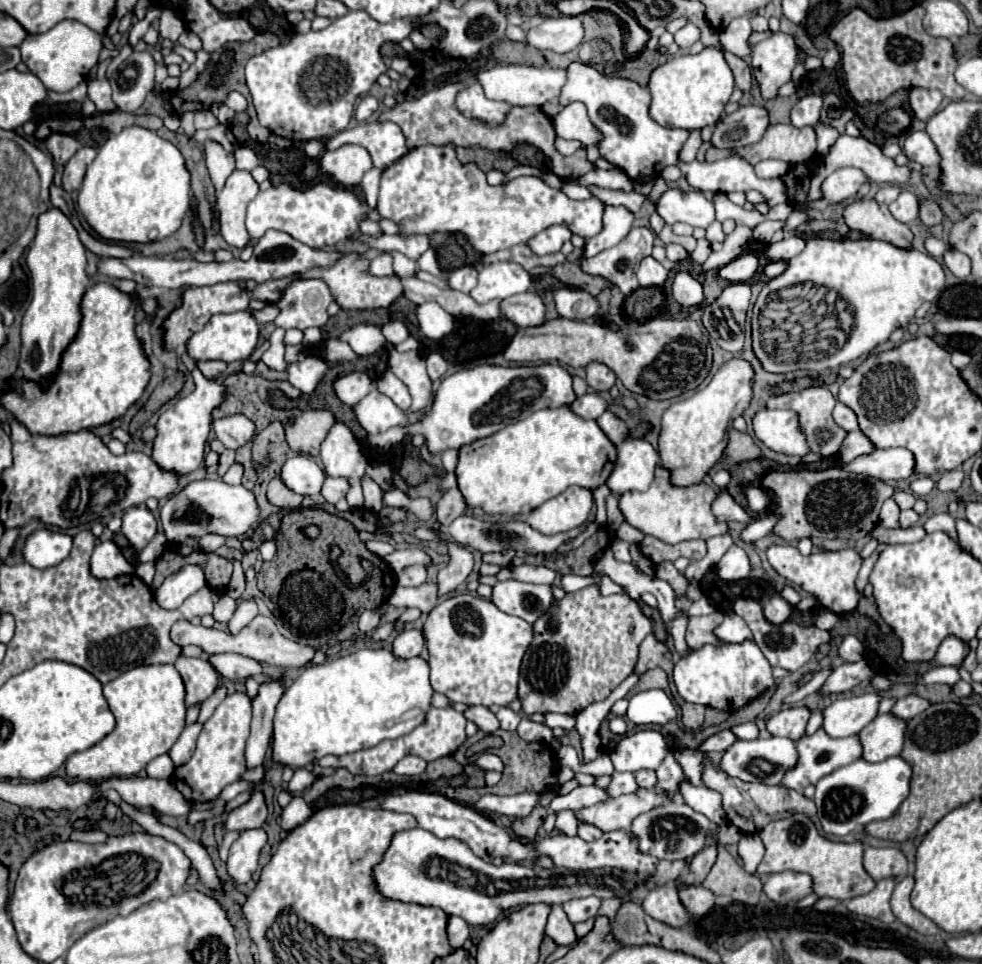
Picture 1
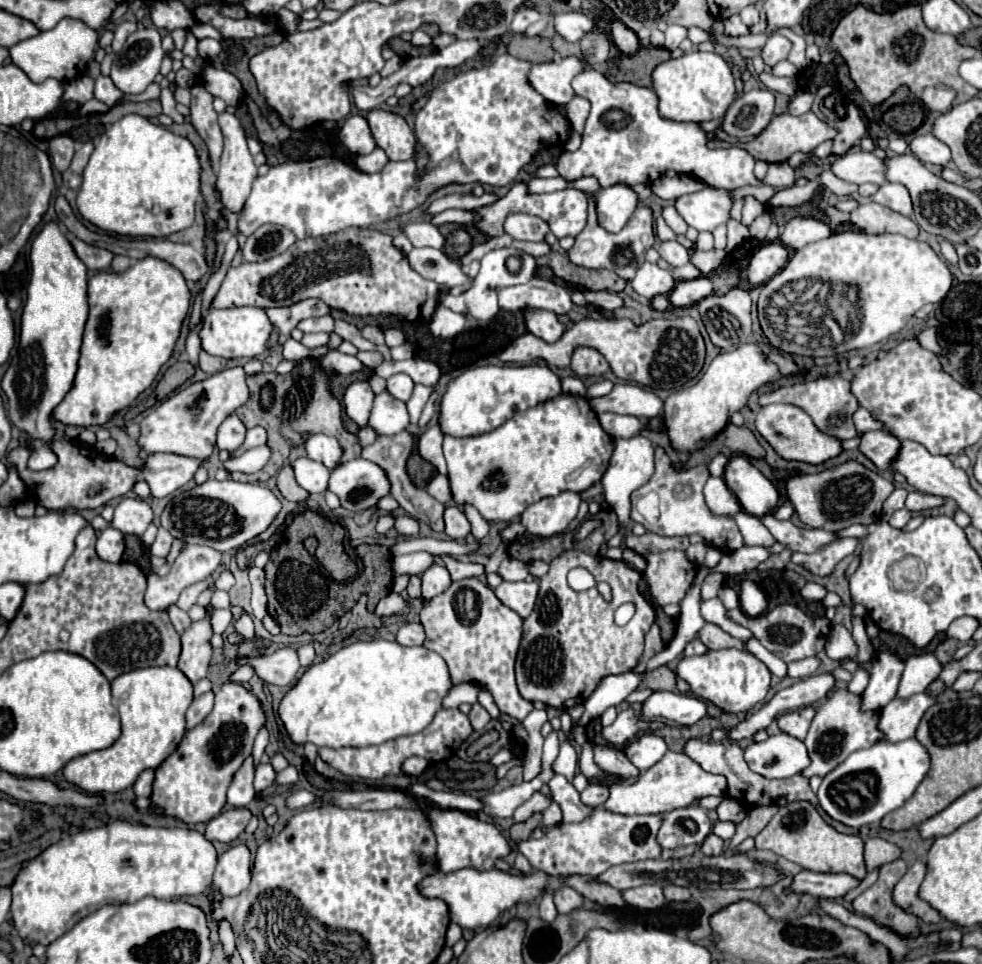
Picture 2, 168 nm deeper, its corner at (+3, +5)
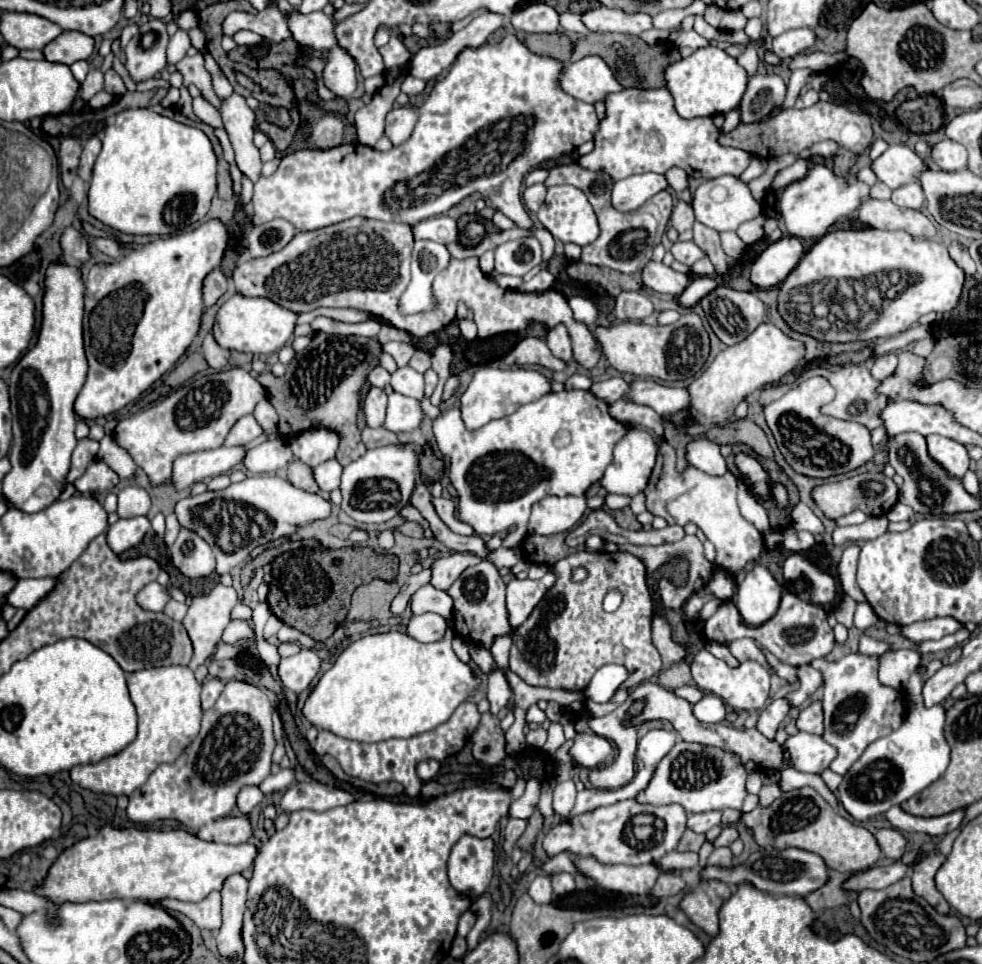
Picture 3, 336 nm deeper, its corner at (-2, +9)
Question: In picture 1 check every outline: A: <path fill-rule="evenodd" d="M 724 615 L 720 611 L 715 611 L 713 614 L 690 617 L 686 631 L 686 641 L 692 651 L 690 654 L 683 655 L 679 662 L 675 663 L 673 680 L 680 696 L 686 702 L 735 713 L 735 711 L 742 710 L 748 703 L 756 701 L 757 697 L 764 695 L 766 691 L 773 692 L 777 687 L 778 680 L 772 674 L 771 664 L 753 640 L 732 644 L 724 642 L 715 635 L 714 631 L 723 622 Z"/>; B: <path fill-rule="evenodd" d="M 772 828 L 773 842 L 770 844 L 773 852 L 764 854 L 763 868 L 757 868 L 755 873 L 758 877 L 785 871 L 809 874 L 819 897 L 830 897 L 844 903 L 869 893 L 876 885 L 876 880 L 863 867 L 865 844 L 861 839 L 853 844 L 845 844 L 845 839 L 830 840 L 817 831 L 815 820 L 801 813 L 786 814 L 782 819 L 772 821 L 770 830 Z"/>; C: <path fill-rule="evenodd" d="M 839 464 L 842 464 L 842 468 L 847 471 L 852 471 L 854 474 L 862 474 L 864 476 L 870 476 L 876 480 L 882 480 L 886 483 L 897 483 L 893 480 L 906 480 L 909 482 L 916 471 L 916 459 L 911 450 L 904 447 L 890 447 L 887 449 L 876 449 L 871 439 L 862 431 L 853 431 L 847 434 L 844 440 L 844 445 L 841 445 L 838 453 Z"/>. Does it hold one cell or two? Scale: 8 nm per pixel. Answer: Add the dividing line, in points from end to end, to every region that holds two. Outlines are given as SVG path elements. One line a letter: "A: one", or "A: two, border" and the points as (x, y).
A: two, border (726, 643), (706, 644), (692, 650)
B: one
C: two, border (875, 448), (870, 453), (860, 455), (842, 464)

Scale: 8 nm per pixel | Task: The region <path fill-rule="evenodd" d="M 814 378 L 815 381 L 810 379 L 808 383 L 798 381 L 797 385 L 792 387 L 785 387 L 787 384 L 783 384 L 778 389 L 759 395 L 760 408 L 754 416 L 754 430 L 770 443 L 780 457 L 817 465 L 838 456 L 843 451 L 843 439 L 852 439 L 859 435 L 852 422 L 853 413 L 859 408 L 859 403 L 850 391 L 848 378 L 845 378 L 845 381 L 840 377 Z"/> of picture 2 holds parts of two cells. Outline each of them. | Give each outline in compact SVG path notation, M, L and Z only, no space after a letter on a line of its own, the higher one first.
M818 376L814 377L815 381L811 379L808 383L802 383L801 381L796 382L797 385L792 387L785 387L787 384L781 385L778 389L773 389L771 392L766 392L763 395L759 395L759 406L765 406L769 404L790 404L797 405L800 409L803 409L805 413L812 418L812 422L816 425L821 433L830 434L832 437L842 442L844 439L852 439L859 435L856 430L854 423L852 422L853 413L859 408L858 400L855 399L854 394L850 391L849 379L840 379L840 377L822 377L819 379Z
M769 404L761 406L754 418L754 430L757 430L757 433L762 435L774 448L774 451L784 459L817 465L838 456L843 451L837 437L821 433L821 430L818 430L812 422L812 418L797 405Z

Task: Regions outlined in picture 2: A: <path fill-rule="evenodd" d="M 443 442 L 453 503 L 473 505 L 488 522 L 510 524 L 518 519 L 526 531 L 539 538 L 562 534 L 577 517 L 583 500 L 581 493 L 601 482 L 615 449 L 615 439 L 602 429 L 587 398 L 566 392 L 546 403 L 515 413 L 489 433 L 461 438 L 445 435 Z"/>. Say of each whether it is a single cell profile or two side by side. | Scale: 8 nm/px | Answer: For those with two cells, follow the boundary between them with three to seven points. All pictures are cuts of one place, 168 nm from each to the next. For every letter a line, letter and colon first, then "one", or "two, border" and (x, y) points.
A: two, border (580, 494), (574, 490), (562, 490), (554, 496), (544, 496), (532, 502), (518, 518)

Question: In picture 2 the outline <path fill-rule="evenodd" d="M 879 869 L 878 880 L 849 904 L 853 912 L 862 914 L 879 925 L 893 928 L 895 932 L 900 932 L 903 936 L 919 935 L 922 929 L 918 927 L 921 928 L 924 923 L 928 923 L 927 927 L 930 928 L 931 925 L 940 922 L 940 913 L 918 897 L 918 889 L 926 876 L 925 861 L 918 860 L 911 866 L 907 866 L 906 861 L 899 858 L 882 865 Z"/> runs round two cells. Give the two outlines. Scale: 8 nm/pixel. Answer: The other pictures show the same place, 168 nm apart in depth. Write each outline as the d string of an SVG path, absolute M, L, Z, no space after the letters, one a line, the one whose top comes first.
M899 858L882 865L879 869L878 880L849 904L850 909L874 920L879 925L893 928L903 936L921 934L922 929L918 929L921 928L918 918L895 905L892 897L898 880L909 869L906 861Z
M923 860L911 864L906 874L895 885L892 897L895 905L915 915L920 925L924 926L924 923L928 923L927 927L930 928L931 925L940 922L941 915L921 897L918 897L918 889L926 876L926 870L927 867Z

